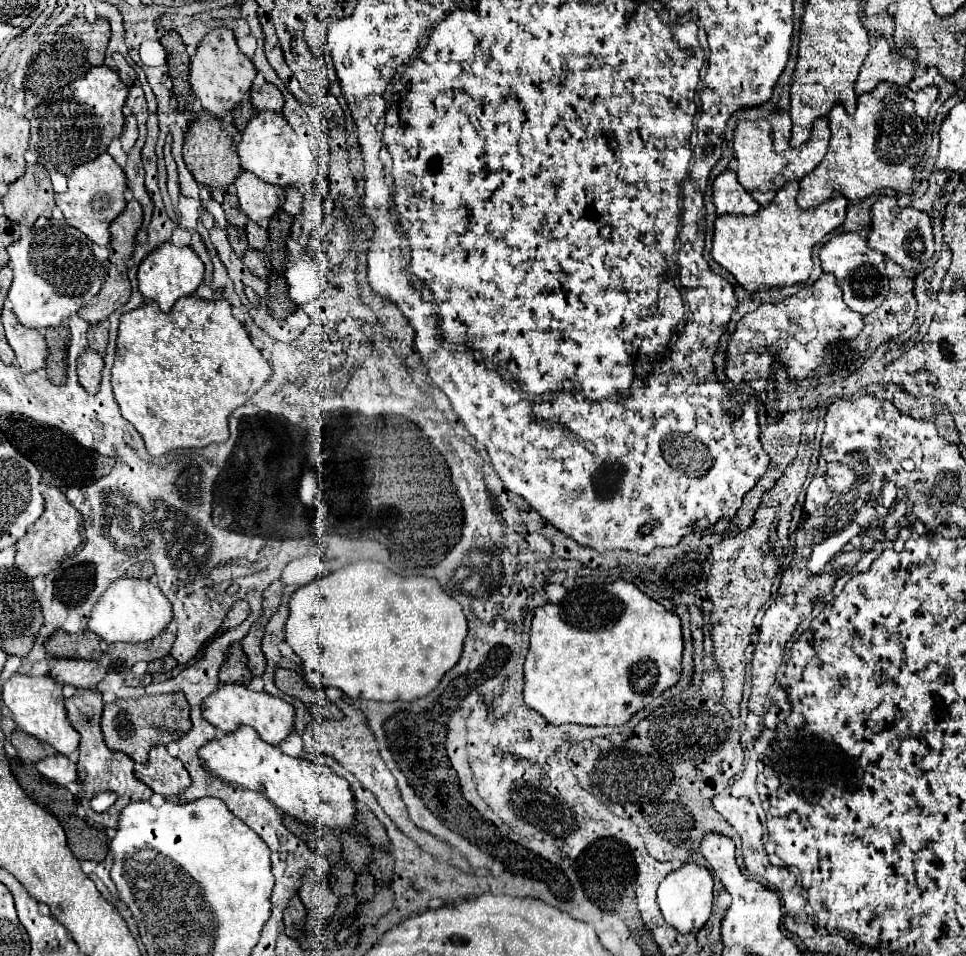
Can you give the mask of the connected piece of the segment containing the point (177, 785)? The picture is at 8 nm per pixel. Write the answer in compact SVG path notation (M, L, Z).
M153 746L153 750L149 752L149 760L143 766L135 764L135 774L153 792L165 798L181 794L191 784L189 772L181 764L181 760L169 756L165 746Z

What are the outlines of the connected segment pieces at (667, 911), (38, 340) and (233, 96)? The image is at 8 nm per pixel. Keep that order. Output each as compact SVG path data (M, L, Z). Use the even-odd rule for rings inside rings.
M683 864L679 870L667 874L667 878L661 882L661 886L657 890L657 902L663 912L665 922L669 922L681 934L699 930L709 920L709 914L711 914L713 878L711 878L709 870L699 864Z
M9 308L3 310L1 322L5 326L7 342L13 348L21 370L33 372L33 370L43 368L45 356L47 356L47 344L45 344L43 334L39 330L21 326L21 322L17 322L17 316Z
M219 26L215 30L211 30L209 34L203 36L203 40L197 46L195 56L191 58L191 86L193 92L199 96L203 108L219 118L225 118L229 112L225 110L233 110L243 96L249 92L249 88L253 85L256 75L256 69L235 44L235 34L231 28L227 26Z

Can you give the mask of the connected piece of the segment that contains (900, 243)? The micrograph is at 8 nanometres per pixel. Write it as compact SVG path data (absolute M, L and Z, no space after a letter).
M879 196L879 200L871 208L871 232L869 232L869 248L883 252L887 258L903 266L905 270L919 270L925 262L933 258L933 226L931 218L917 208L899 208L897 198Z

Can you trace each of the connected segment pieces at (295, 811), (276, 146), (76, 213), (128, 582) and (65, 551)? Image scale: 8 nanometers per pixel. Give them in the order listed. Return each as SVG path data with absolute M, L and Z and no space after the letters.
M241 726L241 730L233 730L233 734L215 738L213 742L207 742L199 748L197 754L201 758L201 764L221 780L245 790L267 794L267 798L281 812L291 814L305 824L323 824L327 828L333 828L335 832L353 826L351 822L355 816L355 798L345 778L337 776L325 764L315 764L311 760L291 758L283 754L279 746L261 742L261 738L257 738L257 732L249 730L247 726Z
M261 110L251 118L243 130L239 142L241 168L257 174L261 180L277 186L307 186L315 182L317 176L317 158L309 146L299 140L295 130L285 122L285 116L271 110Z
M105 152L99 154L99 164L95 162L85 162L81 166L77 166L73 170L73 174L69 176L69 188L65 194L55 194L55 202L61 208L65 222L71 224L73 228L81 230L91 242L99 244L99 246L107 246L109 242L109 224L113 222L115 216L121 214L121 210L125 208L125 188L127 188L127 180L125 180L125 172L123 168Z
M117 578L99 596L91 608L87 630L95 632L105 642L147 642L155 638L171 622L171 602L163 596L157 584L143 578Z
M55 486L45 488L43 498L45 498L45 512L43 512L43 516L31 526L31 530L27 532L27 536L17 542L15 570L19 570L21 574L25 574L27 578L37 578L37 576L49 574L57 566L57 562L61 562L63 558L75 555L75 552L83 544L85 526L83 526L81 512Z

